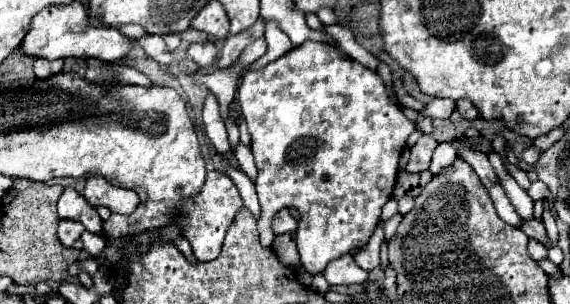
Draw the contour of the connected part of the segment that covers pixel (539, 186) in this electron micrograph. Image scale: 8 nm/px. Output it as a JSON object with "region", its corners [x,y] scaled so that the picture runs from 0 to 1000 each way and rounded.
{"region":[[[940,592],[940,599],[933,599],[933,612],[930,612],[923,632],[926,632],[926,645],[930,645],[933,658],[951,658],[951,651],[961,645],[961,612],[958,612],[954,599]]]}

